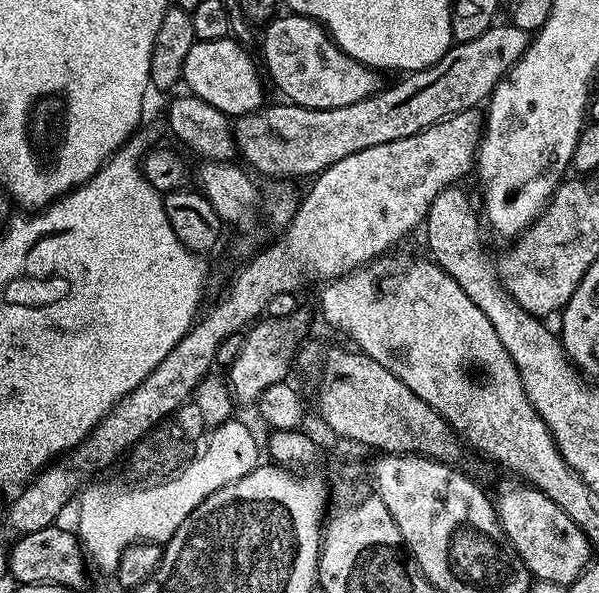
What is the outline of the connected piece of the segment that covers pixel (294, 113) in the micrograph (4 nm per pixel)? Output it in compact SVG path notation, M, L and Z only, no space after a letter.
M493 24L489 30L482 32L482 36L478 36L478 40L455 43L434 65L427 66L425 70L405 73L401 77L404 78L401 82L386 88L384 86L356 104L325 110L293 104L268 104L249 114L239 115L232 126L239 157L244 157L243 161L257 175L265 174L268 178L300 178L303 174L317 176L330 164L346 156L354 156L354 152L362 152L362 148L374 148L374 144L386 144L390 140L414 136L414 132L425 130L427 126L433 126L435 122L440 122L444 118L454 116L463 110L477 109L491 95L494 87L504 79L508 69L524 55L530 41L529 31L511 24L500 25Z

